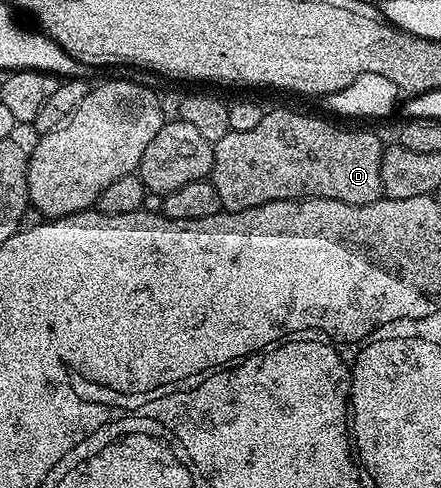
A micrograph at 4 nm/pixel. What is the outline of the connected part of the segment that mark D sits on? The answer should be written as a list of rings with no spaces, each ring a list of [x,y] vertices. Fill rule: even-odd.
[[[268,110],[257,129],[248,129],[246,133],[230,130],[213,146],[215,152],[209,181],[217,189],[217,197],[221,197],[225,211],[244,211],[282,199],[332,199],[349,205],[369,205],[384,198],[381,157],[385,143],[371,131],[350,131],[315,115]]]

